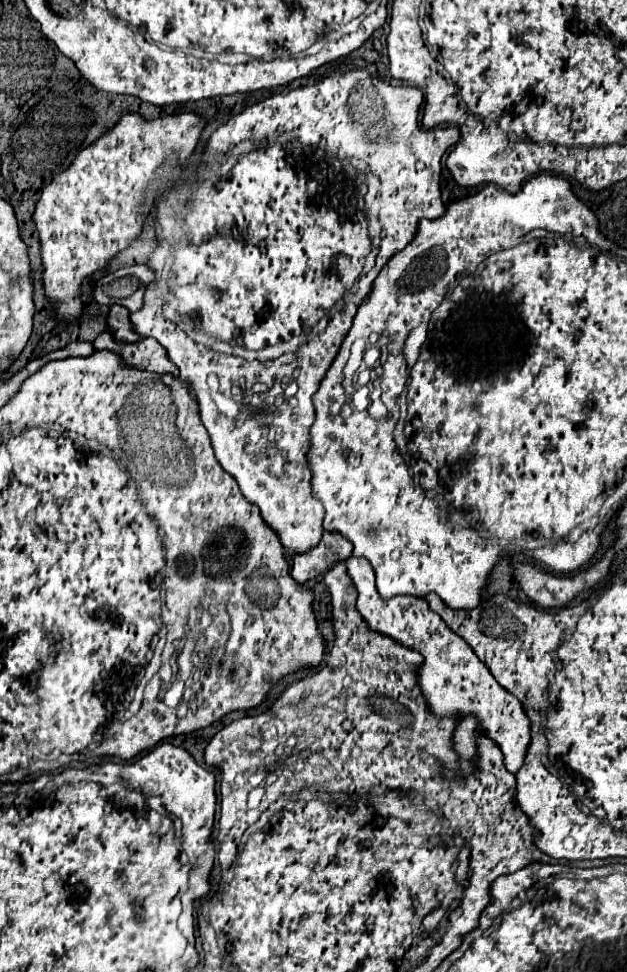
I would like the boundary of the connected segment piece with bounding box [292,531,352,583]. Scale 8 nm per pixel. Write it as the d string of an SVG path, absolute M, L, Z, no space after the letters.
M324 531L320 543L312 551L306 551L304 555L292 555L292 577L298 583L304 583L324 573L338 559L348 559L350 555L352 555L350 541L332 531Z

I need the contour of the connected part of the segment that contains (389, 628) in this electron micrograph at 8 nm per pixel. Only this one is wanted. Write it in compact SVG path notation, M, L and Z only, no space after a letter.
M350 557L346 561L348 575L358 589L356 609L370 625L370 629L392 637L396 643L422 653L424 663L416 669L416 679L426 699L428 709L438 717L456 717L456 731L452 735L454 751L460 761L462 773L472 773L478 767L478 729L484 729L484 737L492 739L504 753L510 773L516 773L524 765L524 755L530 743L530 719L524 705L500 685L496 685L494 675L476 657L472 647L460 639L446 623L436 615L424 597L400 595L392 599L382 599L376 591L374 571L366 559Z

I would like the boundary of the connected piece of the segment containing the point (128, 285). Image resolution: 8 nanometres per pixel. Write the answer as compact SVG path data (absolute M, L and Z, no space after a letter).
M148 265L122 267L104 275L94 289L94 297L100 305L124 305L130 311L144 307L144 287L154 283L156 273Z

